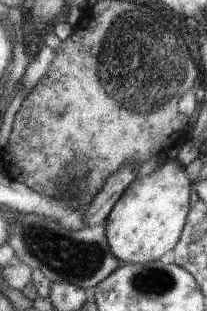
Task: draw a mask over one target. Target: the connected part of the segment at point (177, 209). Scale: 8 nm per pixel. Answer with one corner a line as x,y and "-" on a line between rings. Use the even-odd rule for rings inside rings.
164,162
157,171
137,178
133,184
129,184
126,190
109,215
106,217
106,240
112,256
123,263
147,263
155,261
166,254
171,248
175,247
177,240
180,238
183,222
185,222
185,214
189,210
189,180
183,176
183,165
175,164
175,162

